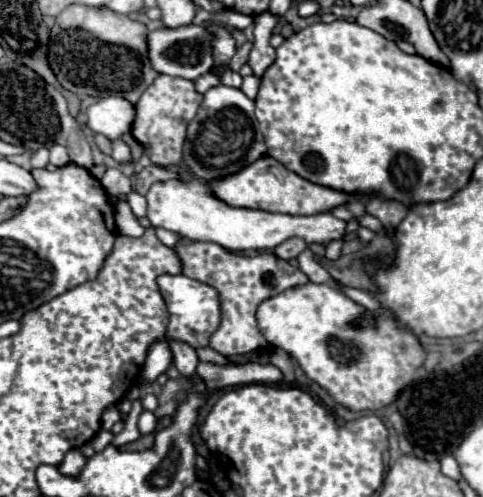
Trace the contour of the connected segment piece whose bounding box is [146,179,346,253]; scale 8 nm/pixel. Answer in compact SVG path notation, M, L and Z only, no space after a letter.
M168 179L162 183L154 183L146 193L148 201L148 219L152 227L164 227L168 231L178 233L190 241L210 241L230 249L232 253L238 251L272 251L276 245L290 237L302 237L308 245L320 243L326 245L330 241L342 239L346 231L346 223L336 219L332 213L316 213L316 215L282 215L282 213L268 213L260 209L244 209L244 207L230 207L216 199L210 187L204 181L190 179Z

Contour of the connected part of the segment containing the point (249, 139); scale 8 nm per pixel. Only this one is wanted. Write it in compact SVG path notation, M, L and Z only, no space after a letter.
M218 85L208 89L204 93L204 103L188 125L184 143L184 163L192 173L204 181L214 181L244 169L262 155L266 155L266 145L254 115L254 101L234 87Z

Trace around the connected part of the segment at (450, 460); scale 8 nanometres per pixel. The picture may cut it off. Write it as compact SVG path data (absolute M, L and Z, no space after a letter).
M446 455L440 459L440 465L442 465L442 473L454 481L460 481L462 479L462 473L458 469L458 461L454 461L454 455Z

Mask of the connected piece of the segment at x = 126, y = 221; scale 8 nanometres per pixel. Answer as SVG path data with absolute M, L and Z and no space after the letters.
M118 201L116 203L116 225L120 229L122 235L128 235L128 237L140 237L144 233L144 227L138 225L134 213L130 211L128 203L126 201Z

